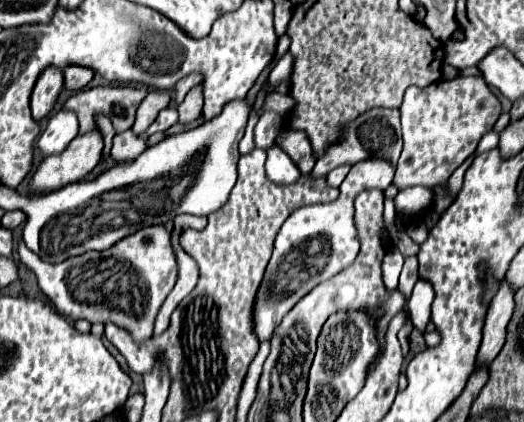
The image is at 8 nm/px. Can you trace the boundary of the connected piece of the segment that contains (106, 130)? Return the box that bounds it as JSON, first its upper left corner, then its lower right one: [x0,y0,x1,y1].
[95,115,116,157]

